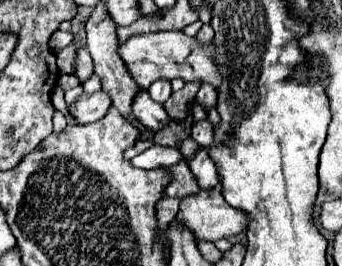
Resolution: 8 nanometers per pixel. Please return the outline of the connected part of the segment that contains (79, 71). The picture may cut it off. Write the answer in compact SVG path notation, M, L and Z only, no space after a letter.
M82 49L78 53L78 59L76 59L74 66L74 75L80 79L80 81L86 81L94 71L92 71L92 59L88 55L86 49Z

